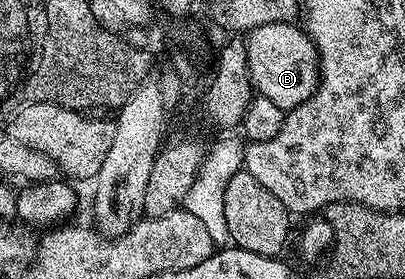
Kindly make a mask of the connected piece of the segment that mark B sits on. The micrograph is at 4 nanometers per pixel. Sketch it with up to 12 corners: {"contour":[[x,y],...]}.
{"contour":[[289,21],[250,29],[249,82],[278,110],[316,91],[317,48]]}

